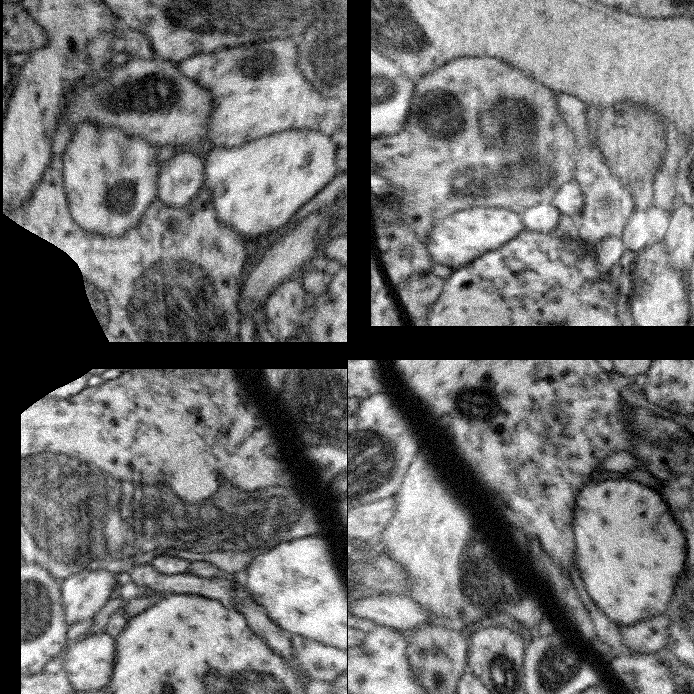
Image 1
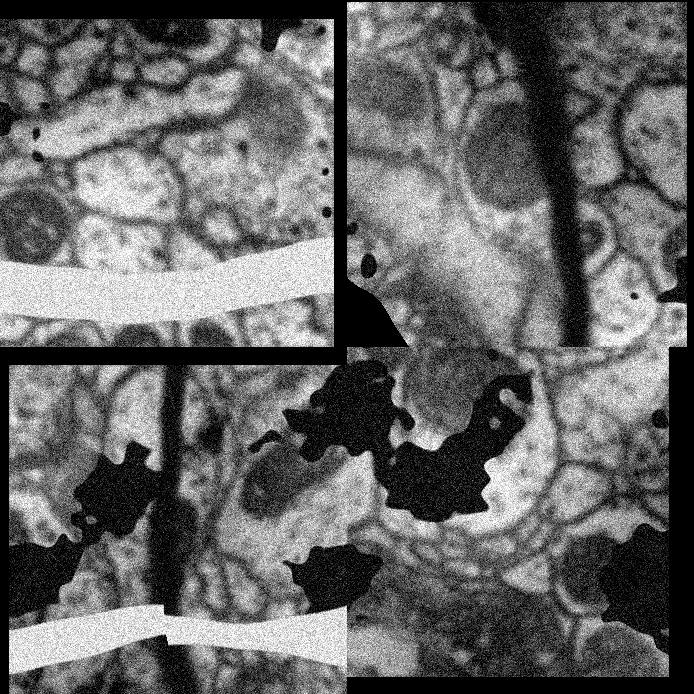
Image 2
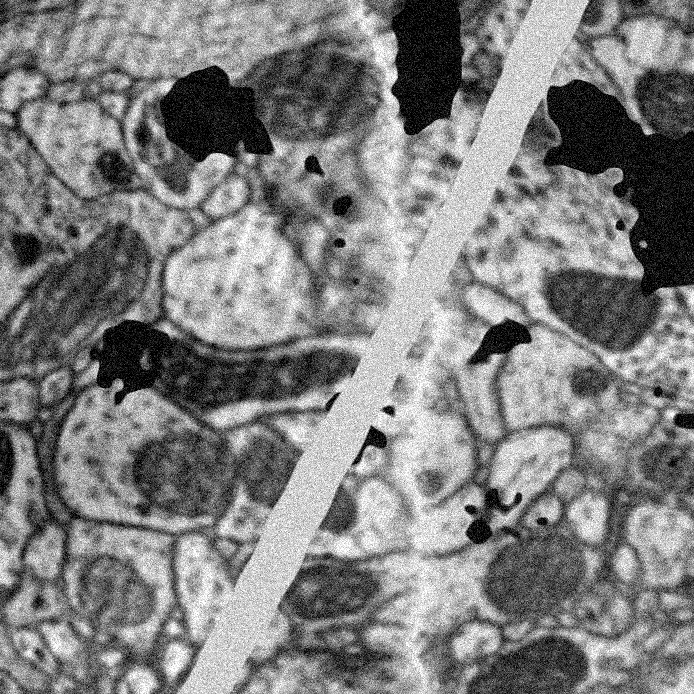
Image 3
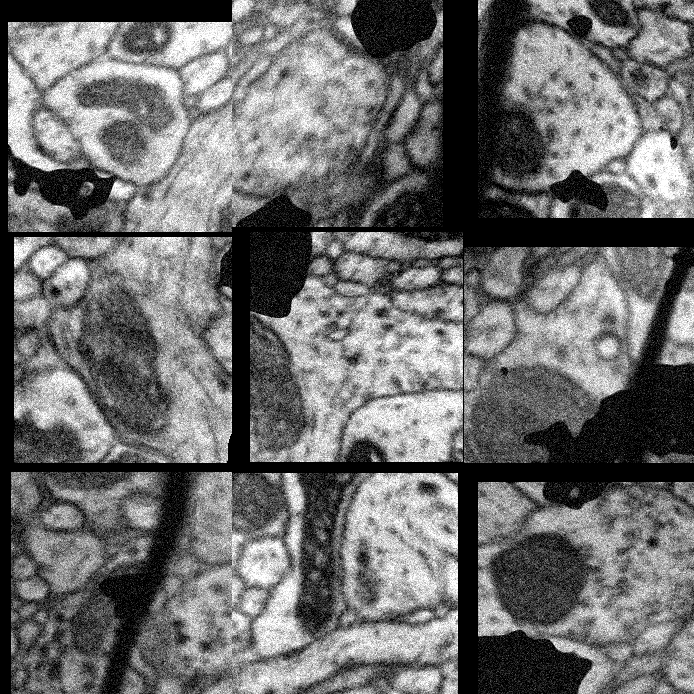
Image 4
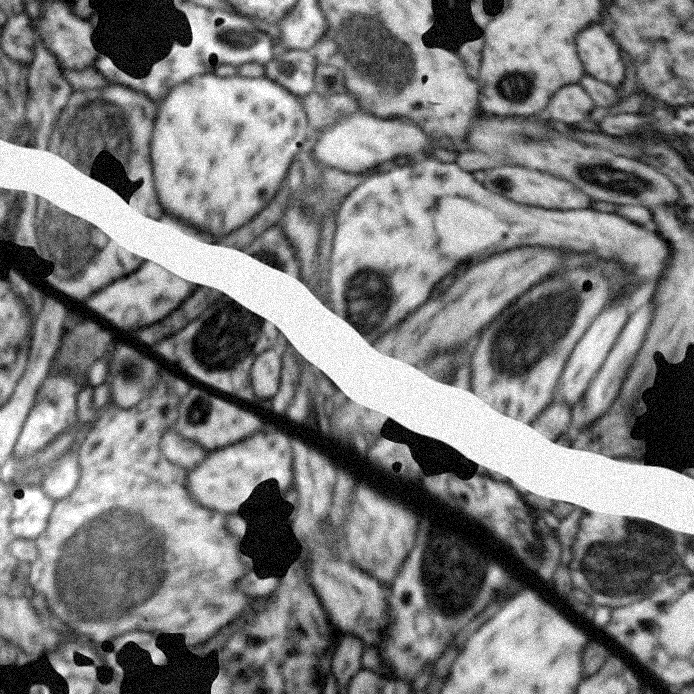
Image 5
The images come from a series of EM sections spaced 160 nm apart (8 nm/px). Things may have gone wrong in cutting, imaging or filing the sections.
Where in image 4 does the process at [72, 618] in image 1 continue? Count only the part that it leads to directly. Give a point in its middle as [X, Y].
[662, 39]

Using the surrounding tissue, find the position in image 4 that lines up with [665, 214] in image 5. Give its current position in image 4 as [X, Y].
[140, 217]

